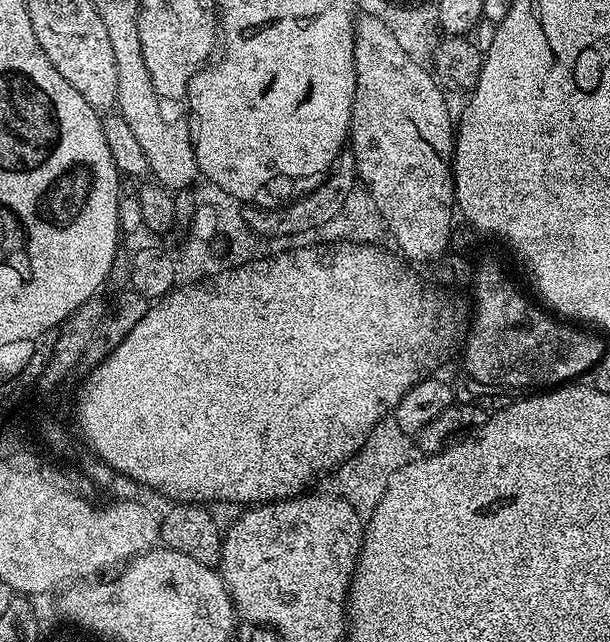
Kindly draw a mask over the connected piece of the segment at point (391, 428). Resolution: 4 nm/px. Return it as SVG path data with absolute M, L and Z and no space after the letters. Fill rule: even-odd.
M394 416L384 417L368 432L361 441L359 450L350 459L316 472L312 476L304 493L310 500L334 500L346 504L351 508L352 515L356 516L359 525L359 536L366 539L376 521L376 512L382 511L384 496L389 497L392 484L400 476L400 472L414 470L414 466L434 462L434 453L440 449L440 442L433 427L424 428L426 448L418 449L408 444L405 432Z

